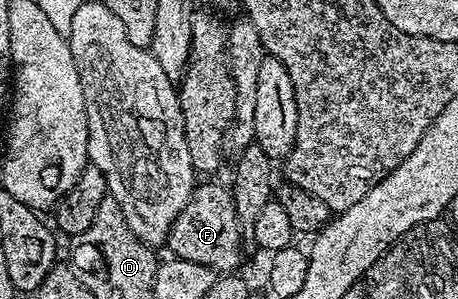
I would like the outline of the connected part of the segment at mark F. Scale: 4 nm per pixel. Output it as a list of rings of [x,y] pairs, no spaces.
[[[198,184],[169,232],[167,249],[178,261],[203,263],[218,274],[229,275],[243,260],[239,219],[236,218],[233,190],[225,185]]]

